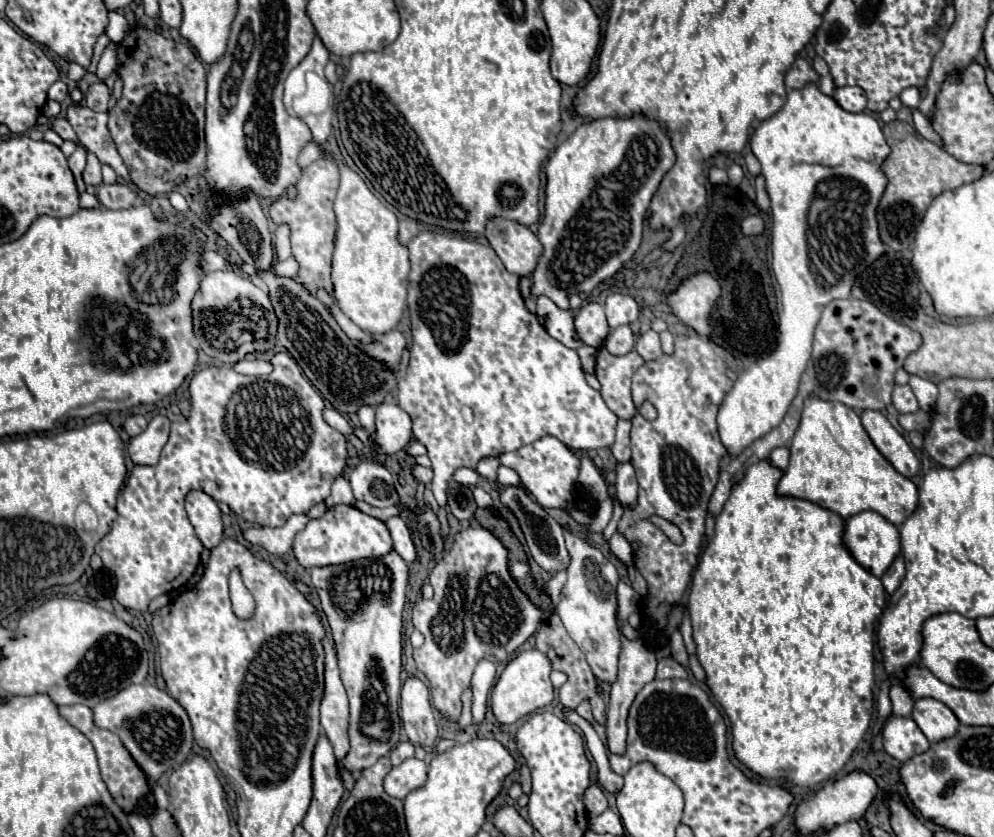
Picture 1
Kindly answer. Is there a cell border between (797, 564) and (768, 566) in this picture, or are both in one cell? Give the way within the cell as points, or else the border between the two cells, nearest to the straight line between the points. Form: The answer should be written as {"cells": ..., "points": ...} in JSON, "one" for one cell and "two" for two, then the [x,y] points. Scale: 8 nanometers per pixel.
{"cells":"one","points":[[789,578]]}

